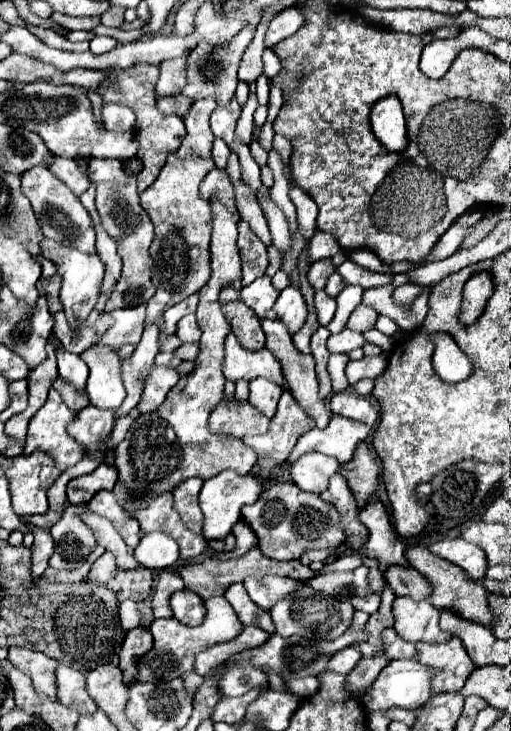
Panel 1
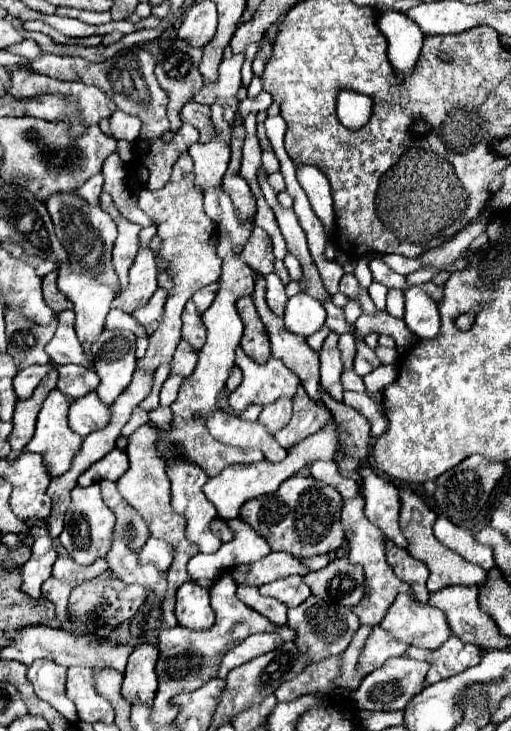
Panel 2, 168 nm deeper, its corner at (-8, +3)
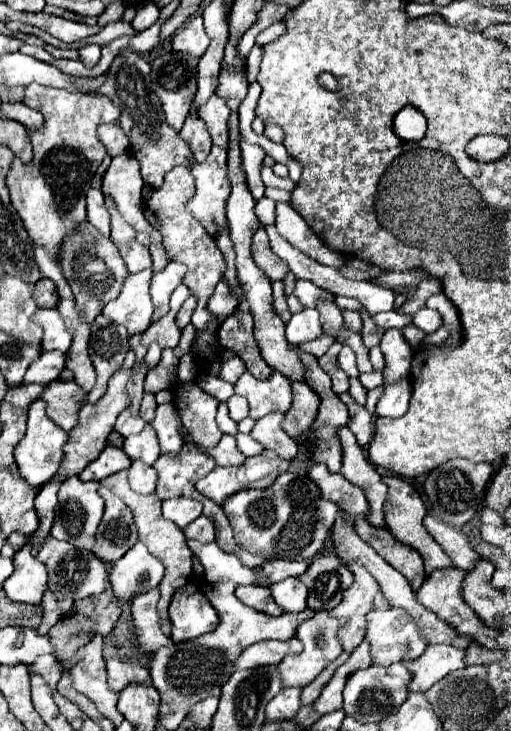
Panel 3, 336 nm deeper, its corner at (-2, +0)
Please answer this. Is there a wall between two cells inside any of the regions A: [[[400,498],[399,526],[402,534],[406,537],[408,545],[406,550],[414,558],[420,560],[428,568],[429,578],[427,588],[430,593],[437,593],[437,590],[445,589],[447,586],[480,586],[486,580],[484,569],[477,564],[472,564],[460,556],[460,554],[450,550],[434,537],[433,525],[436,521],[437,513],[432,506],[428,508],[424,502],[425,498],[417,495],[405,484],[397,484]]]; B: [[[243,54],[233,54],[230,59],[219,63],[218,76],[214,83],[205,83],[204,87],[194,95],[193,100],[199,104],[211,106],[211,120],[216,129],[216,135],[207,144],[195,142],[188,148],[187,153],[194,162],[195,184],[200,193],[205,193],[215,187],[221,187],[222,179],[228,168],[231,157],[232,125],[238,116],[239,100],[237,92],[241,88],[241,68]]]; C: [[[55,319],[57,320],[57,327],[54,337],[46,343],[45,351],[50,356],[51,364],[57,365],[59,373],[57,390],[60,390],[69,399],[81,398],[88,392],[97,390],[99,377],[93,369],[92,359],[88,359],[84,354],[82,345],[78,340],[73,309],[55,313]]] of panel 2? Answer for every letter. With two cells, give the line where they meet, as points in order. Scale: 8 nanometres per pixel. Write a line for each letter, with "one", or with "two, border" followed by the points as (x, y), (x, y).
A: one
B: two, border (210, 105), (216, 102), (222, 109), (222, 116), (231, 125)
C: two, border (57, 365), (74, 363), (92, 368)

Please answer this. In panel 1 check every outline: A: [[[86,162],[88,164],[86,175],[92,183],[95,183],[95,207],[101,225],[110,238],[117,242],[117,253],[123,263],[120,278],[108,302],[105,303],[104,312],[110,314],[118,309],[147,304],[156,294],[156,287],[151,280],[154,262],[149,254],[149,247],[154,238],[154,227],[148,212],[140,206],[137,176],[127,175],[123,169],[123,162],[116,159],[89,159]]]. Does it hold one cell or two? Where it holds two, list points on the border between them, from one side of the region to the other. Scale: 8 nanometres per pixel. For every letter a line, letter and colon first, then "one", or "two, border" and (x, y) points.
A: one

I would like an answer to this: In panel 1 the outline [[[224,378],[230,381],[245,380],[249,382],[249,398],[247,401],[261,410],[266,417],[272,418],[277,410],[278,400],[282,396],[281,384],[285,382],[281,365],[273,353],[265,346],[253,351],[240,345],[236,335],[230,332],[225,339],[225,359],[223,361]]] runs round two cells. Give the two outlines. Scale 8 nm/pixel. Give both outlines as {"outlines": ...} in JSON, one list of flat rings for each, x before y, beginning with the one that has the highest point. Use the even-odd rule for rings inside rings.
{"outlines":[[[230,332,225,339,223,372,224,378,230,381,249,382,263,377,279,386,285,382,280,362,266,346,257,351,245,349,233,332]],[[258,377,249,381,249,398,247,401,261,410,266,417,272,418,277,410,278,400,282,396,281,386,273,381]]]}

